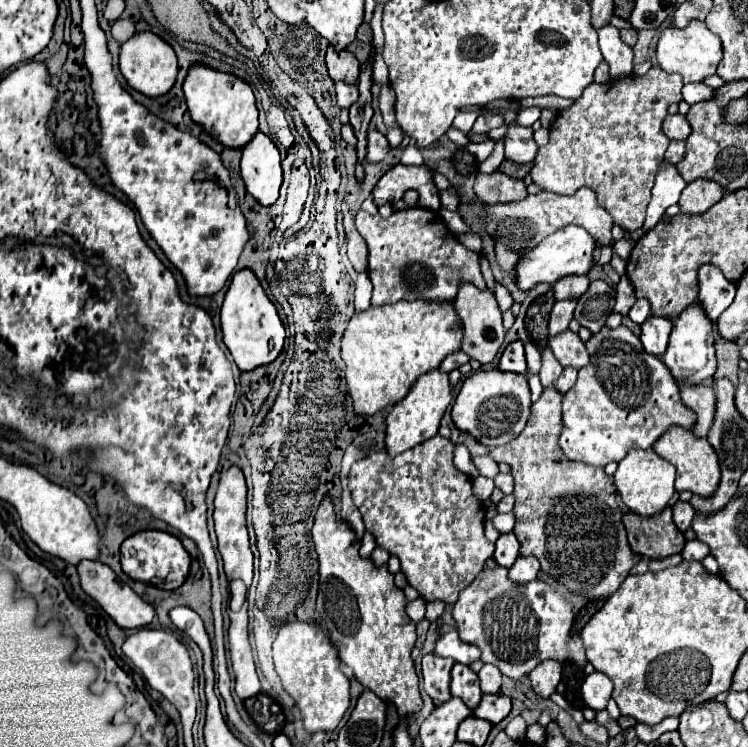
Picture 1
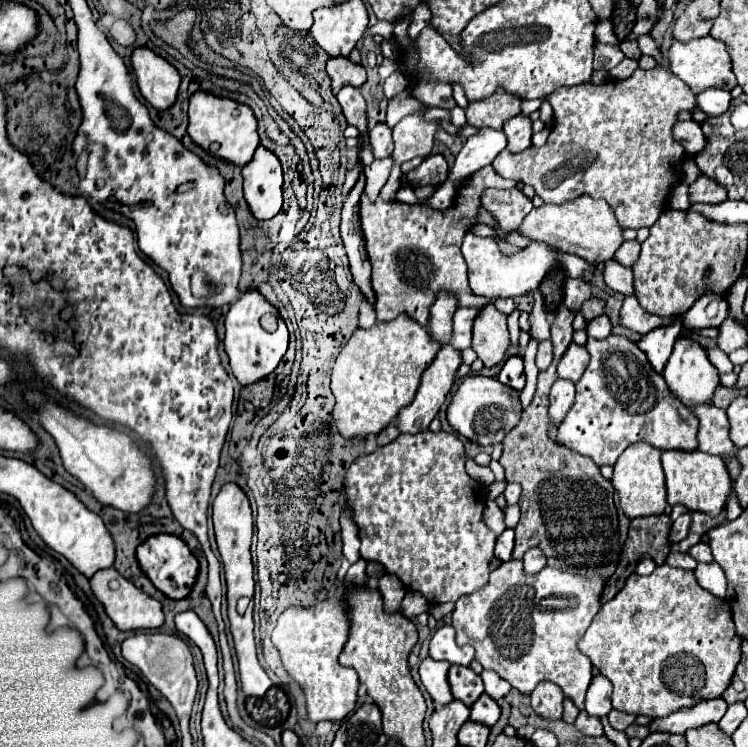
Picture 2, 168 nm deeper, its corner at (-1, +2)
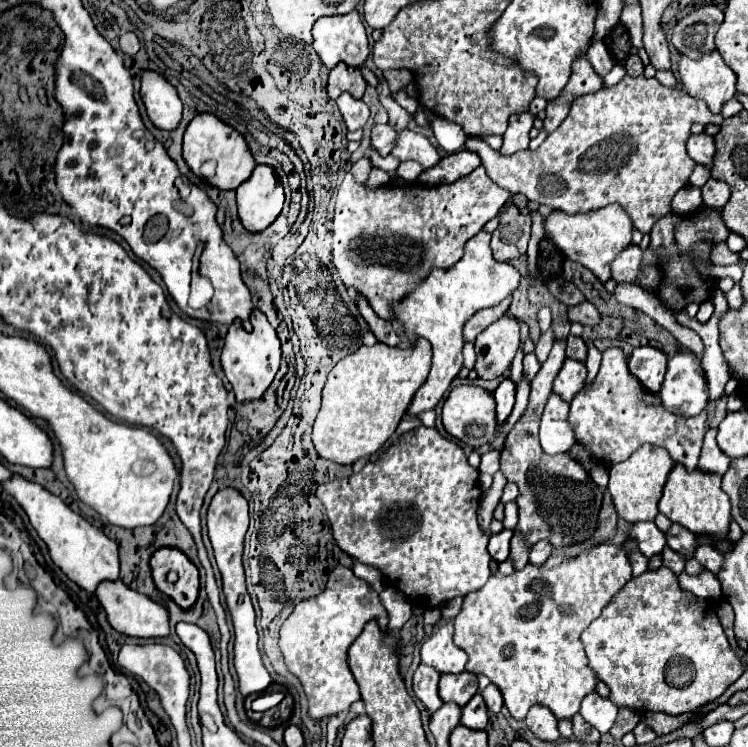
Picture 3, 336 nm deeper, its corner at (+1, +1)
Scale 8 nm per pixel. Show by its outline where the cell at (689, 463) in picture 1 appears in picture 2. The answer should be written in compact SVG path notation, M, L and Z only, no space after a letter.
M694 450L694 452L664 452L662 466L666 472L666 498L670 506L682 504L688 512L704 512L708 516L718 516L730 494L732 494L732 478L722 458Z

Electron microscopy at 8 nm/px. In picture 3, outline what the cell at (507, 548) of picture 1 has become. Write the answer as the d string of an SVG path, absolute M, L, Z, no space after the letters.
M504 529L504 531L500 531L498 535L492 535L492 537L490 537L488 553L492 555L494 561L498 561L498 563L506 561L508 553L510 553L510 539L512 539L512 535L514 535L514 533L512 533L510 529Z

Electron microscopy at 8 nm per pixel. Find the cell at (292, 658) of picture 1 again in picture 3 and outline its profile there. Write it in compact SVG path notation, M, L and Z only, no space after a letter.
M336 567L330 573L326 589L318 597L298 603L292 615L282 623L278 645L288 671L296 675L304 687L308 697L308 715L312 719L320 721L348 711L350 705L360 699L358 683L354 681L346 661L346 651L362 633L364 625L374 617L380 627L386 629L386 609L382 607L378 593L366 581L358 579L352 569Z

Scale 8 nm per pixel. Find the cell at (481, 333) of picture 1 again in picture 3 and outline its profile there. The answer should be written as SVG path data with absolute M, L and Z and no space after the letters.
M504 315L496 323L492 323L480 337L476 339L476 371L484 379L494 379L502 375L518 349L520 329L518 323Z

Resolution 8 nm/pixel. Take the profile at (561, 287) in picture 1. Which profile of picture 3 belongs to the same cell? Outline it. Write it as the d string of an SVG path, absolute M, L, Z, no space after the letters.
M582 301L582 303L574 305L574 307L568 307L568 319L578 321L582 325L598 325L600 313L590 301Z

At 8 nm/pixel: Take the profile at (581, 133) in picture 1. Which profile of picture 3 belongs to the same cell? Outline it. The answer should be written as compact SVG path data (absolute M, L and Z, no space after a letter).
M626 75L620 83L600 89L592 95L580 95L572 101L568 117L562 125L546 137L546 141L536 151L518 151L514 155L502 155L490 149L482 139L468 139L466 149L480 155L482 165L492 181L510 193L522 193L530 201L540 205L550 205L564 213L584 213L590 209L600 209L610 203L618 203L630 217L640 233L650 233L652 225L664 217L670 209L670 201L676 191L680 191L694 169L694 161L686 155L686 139L690 137L692 123L716 123L724 121L722 115L712 115L704 101L696 101L682 87L664 87L656 77L648 79L644 75Z

